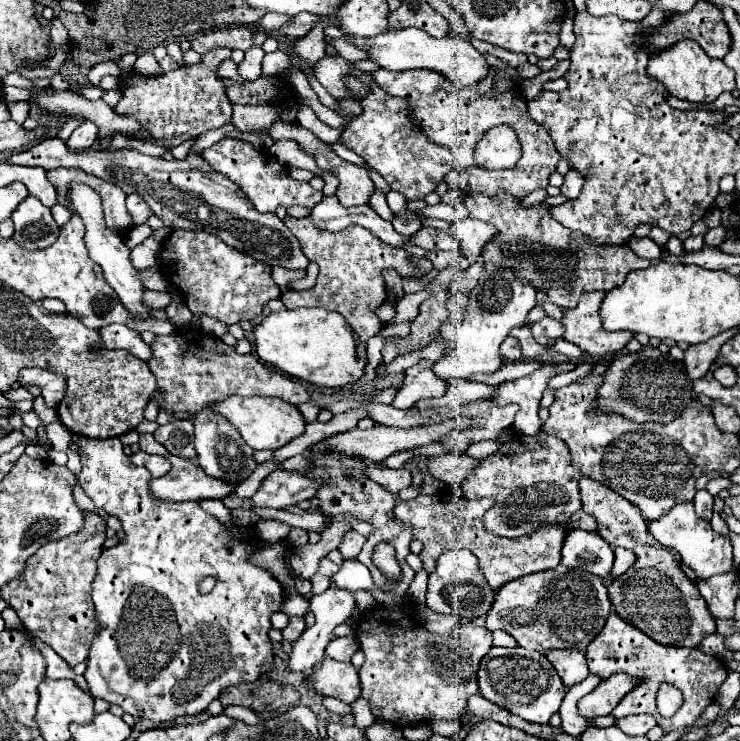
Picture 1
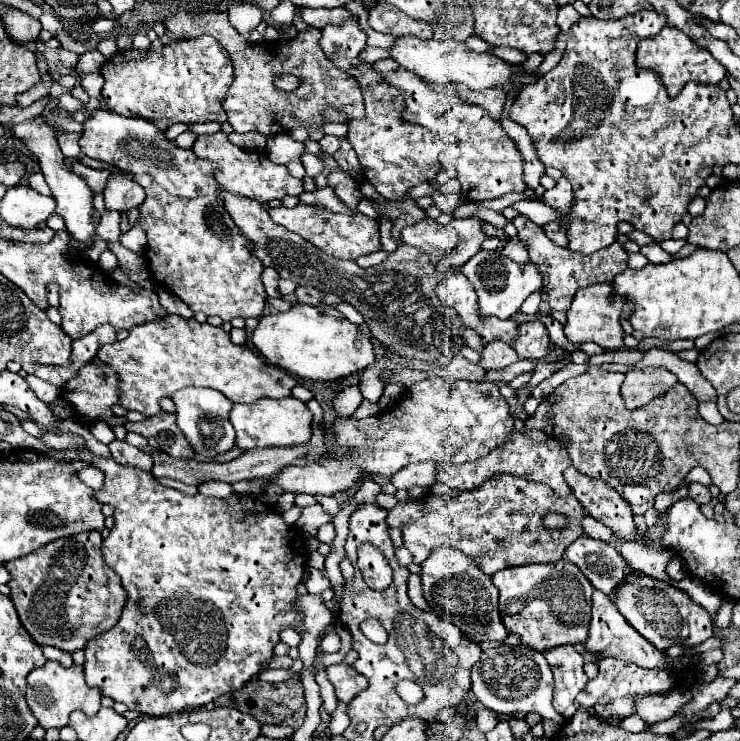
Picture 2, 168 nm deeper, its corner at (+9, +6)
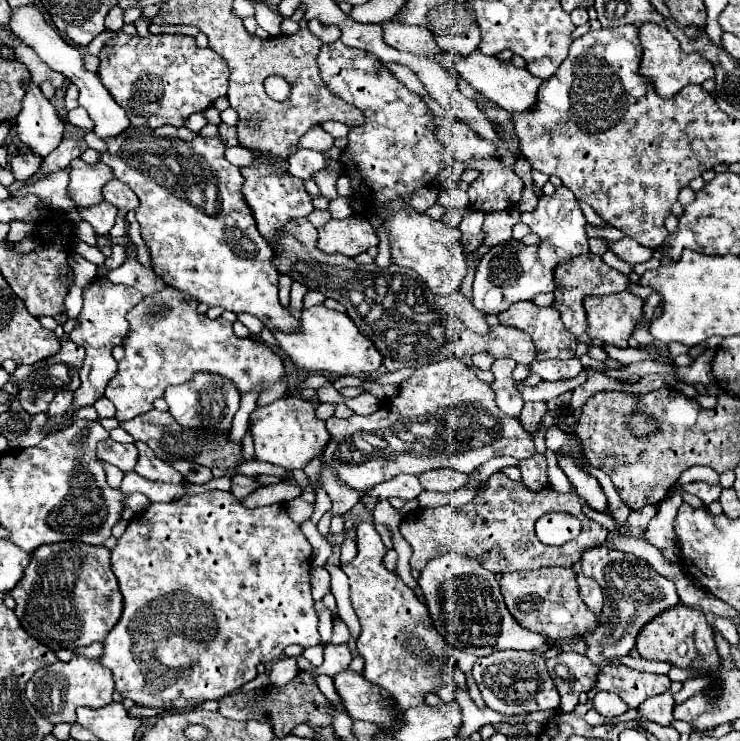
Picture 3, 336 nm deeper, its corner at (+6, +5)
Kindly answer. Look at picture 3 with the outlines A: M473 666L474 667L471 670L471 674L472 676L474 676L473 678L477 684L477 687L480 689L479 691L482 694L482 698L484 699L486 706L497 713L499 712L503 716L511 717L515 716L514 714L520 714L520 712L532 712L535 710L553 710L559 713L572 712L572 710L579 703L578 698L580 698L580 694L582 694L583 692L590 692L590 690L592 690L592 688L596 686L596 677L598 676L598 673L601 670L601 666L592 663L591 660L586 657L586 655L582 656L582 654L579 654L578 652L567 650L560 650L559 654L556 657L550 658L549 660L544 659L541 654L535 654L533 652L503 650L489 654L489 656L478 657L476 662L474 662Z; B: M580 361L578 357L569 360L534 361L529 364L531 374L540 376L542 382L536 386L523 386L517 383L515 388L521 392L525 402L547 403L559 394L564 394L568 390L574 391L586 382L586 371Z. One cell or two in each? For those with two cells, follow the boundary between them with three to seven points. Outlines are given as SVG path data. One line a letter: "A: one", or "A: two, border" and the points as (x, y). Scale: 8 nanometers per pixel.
A: two, border (545, 659), (544, 663), (548, 675), (560, 696), (558, 711)
B: two, border (583, 369), (573, 377), (554, 381), (542, 381)

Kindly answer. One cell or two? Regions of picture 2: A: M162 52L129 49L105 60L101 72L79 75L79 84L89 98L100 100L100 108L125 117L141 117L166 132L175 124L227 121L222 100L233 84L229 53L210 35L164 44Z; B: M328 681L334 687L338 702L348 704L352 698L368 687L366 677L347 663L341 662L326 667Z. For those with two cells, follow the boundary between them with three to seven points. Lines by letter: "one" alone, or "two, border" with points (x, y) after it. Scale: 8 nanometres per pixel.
A: two, border (100, 72), (103, 78), (100, 94), (104, 107)
B: one

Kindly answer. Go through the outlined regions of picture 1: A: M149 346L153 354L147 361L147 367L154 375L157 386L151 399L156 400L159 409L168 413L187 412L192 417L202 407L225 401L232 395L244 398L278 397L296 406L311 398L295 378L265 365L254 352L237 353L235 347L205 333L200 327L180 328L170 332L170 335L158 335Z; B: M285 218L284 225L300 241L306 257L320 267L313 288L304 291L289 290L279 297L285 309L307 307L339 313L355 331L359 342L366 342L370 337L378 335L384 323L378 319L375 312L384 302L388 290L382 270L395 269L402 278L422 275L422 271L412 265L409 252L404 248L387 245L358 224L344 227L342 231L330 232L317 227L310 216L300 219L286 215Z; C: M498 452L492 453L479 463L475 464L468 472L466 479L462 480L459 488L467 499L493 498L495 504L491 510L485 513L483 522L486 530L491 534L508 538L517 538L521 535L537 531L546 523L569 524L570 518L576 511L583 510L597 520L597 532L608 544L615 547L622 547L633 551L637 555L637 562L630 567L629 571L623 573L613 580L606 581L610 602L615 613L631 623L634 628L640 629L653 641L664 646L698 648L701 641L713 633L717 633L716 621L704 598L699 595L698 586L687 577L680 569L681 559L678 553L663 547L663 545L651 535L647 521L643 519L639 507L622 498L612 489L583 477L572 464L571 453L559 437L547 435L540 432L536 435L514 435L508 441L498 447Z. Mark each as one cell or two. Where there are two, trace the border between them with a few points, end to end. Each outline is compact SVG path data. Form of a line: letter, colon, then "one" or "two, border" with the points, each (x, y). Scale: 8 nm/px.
A: one
B: one
C: two, border (583, 477), (577, 482), (581, 509)

